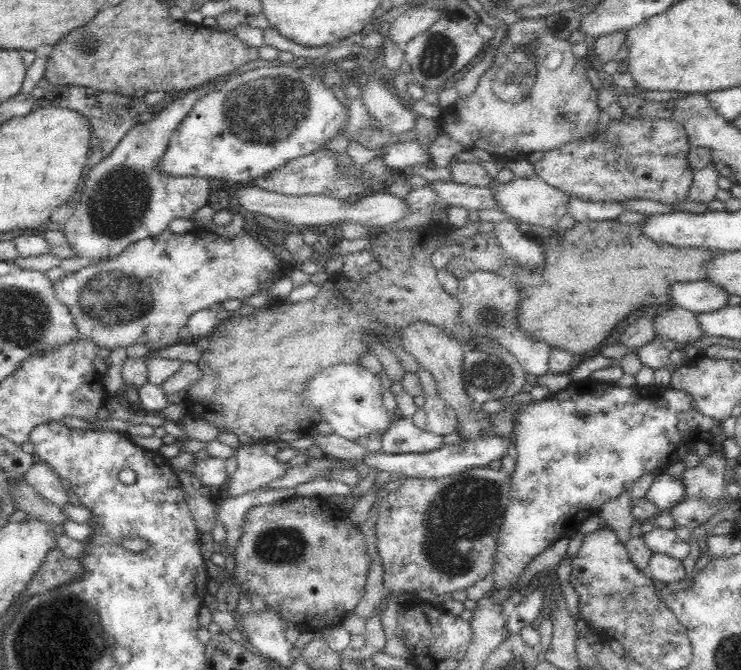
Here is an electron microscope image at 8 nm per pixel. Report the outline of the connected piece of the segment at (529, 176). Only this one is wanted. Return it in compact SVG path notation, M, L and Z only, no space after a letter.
M517 158L507 163L507 168L514 173L514 179L509 184L491 184L488 188L493 190L500 211L506 213L510 219L516 219L526 225L536 225L545 229L553 229L567 214L569 196L559 192L556 188L545 184L533 170L533 164L523 158Z

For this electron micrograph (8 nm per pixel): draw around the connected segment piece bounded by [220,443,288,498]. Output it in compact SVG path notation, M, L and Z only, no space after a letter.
M250 443L233 449L231 458L236 459L237 468L221 489L222 497L236 498L248 494L284 476L288 464L280 463L274 456L268 455L263 446L264 443Z

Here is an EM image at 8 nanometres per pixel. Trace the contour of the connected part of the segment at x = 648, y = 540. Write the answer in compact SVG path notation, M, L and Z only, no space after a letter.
M655 526L648 533L642 534L642 539L653 553L666 554L682 562L686 562L690 552L691 542L680 539L674 528Z

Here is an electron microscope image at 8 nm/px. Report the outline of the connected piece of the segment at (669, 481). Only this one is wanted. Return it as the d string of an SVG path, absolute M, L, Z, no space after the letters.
M660 473L655 475L655 479L642 498L654 503L660 512L664 512L676 506L685 497L682 479Z

